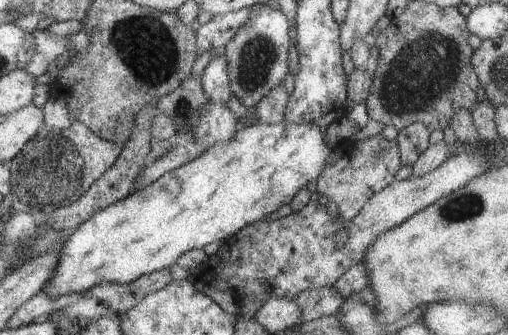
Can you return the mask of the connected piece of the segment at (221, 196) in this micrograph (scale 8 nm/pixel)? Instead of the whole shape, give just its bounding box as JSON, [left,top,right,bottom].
[43,119,332,299]

